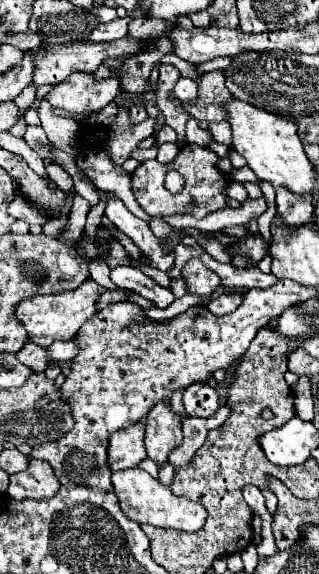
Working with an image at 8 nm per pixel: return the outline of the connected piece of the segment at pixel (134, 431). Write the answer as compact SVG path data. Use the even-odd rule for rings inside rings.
M137 422L125 430L117 430L109 436L107 464L111 472L137 468L145 458L147 458L147 452L143 442L143 422Z

